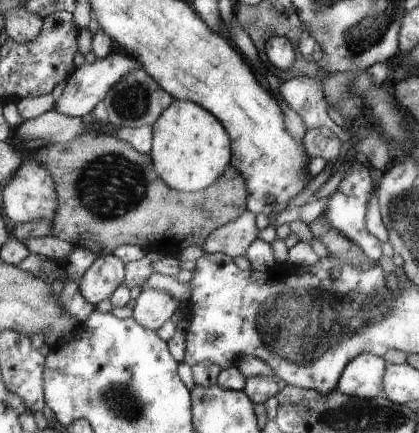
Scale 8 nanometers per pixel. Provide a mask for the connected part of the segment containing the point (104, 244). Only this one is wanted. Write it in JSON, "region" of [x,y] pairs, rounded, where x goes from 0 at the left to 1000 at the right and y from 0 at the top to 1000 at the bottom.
{"region":[[[234,296],[220,298],[212,305],[200,305],[193,314],[181,316],[172,330],[107,335],[95,342],[86,365],[100,370],[112,381],[122,406],[131,416],[131,439],[138,448],[138,469],[126,497],[126,543],[138,552],[167,559],[181,573],[212,575],[224,589],[232,589],[232,594],[267,589],[279,570],[301,564],[329,566],[329,570],[337,570],[341,577],[356,580],[372,591],[399,584],[415,589],[437,573],[449,570],[449,564],[453,561],[492,554],[513,529],[542,517],[547,510],[558,510],[582,485],[589,483],[589,425],[582,418],[578,402],[563,388],[539,388],[537,397],[494,434],[461,443],[422,439],[403,430],[389,411],[372,400],[370,383],[360,381],[360,363],[353,356],[334,353],[332,346],[325,346],[305,328],[282,326],[272,312],[265,314],[239,307]]]}

